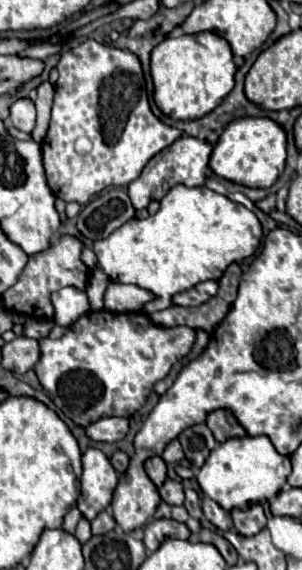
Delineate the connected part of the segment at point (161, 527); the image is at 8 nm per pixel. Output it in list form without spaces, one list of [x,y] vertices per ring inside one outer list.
[[[154,519],[144,529],[144,545],[150,553],[154,553],[164,539],[188,539],[188,537],[190,529],[174,519]]]

